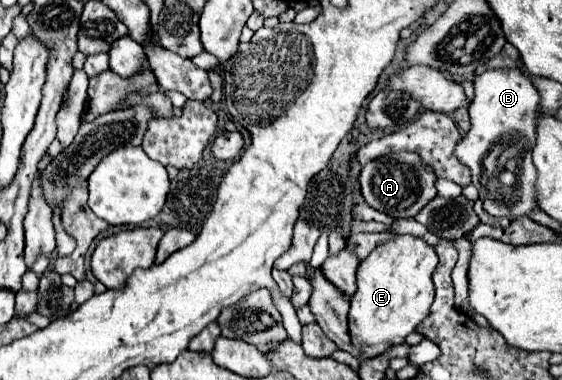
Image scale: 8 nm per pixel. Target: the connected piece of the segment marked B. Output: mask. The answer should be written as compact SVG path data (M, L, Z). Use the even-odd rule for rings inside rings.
M518 68L486 70L474 78L476 96L470 104L470 132L456 148L456 156L472 172L472 184L480 192L484 210L492 216L520 218L534 208L532 148L536 144L536 118L540 116L540 94Z

